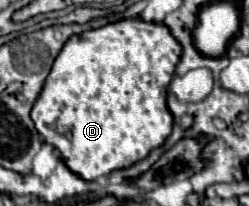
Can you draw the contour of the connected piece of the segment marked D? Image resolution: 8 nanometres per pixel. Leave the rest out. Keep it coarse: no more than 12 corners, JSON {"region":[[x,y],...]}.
{"region":[[123,18],[71,36],[33,104],[81,178],[173,128],[181,44]]}

